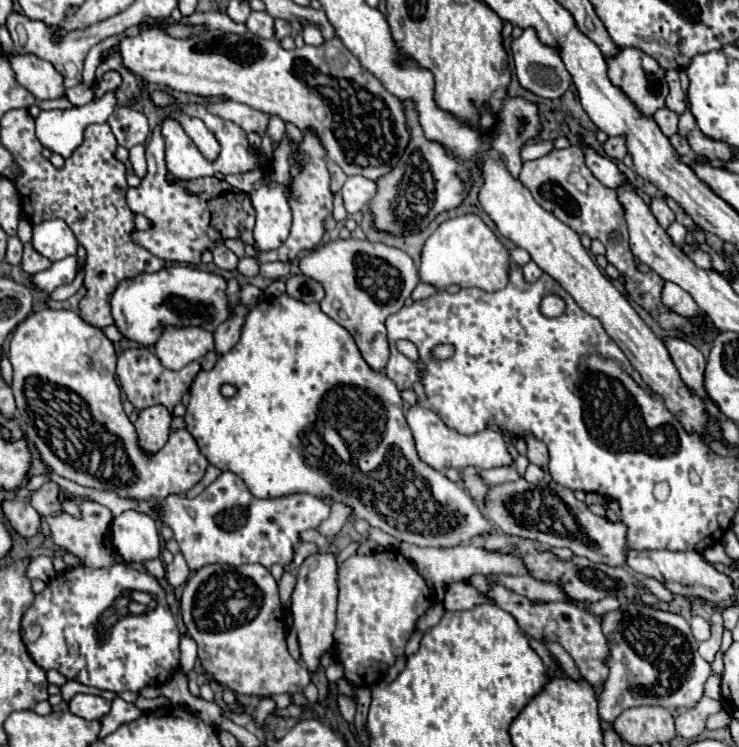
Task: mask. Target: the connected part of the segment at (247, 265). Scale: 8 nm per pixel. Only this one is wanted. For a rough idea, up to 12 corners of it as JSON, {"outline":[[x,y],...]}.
{"outline":[[243,256],[239,270],[243,276],[253,278],[259,274],[259,260]]}

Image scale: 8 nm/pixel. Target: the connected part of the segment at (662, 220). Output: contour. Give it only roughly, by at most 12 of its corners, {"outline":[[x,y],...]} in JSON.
{"outline":[[653,198],[651,212],[663,228],[675,222],[675,212],[663,198]]}

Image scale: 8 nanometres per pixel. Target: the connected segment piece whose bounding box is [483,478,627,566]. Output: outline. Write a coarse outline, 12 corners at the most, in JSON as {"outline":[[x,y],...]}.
{"outline":[[525,478],[489,486],[503,534],[625,566],[625,524],[569,488]]}

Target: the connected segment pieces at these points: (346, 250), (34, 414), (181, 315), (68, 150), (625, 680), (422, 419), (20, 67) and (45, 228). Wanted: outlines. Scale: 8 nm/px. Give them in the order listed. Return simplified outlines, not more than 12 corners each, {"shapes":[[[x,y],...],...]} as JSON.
{"shapes":[[[331,240],[299,260],[321,310],[381,372],[385,318],[419,282],[399,248]],[[46,307],[11,336],[13,396],[41,462],[135,502],[209,462],[185,428],[139,448],[115,346]],[[195,266],[119,282],[119,332],[147,348],[167,326],[213,334],[227,280]],[[115,92],[71,110],[37,116],[39,142],[65,160],[87,124],[105,122]],[[607,612],[599,716],[695,708],[711,676],[689,622]],[[433,410],[405,418],[439,472],[513,464],[501,434],[451,430]],[[33,54],[11,56],[17,82],[37,100],[65,96],[63,76]],[[55,218],[33,226],[33,248],[55,262],[77,254],[71,228]]]}

